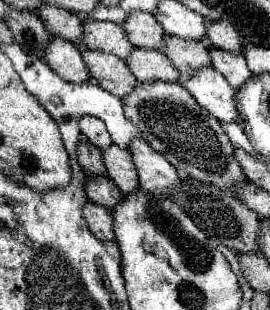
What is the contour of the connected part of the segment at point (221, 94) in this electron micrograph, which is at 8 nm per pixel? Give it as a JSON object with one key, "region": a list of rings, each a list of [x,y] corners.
{"region":[[[201,70],[201,74],[195,74],[193,78],[183,78],[181,84],[215,118],[223,122],[239,120],[239,110],[235,106],[235,90],[217,70]]]}

